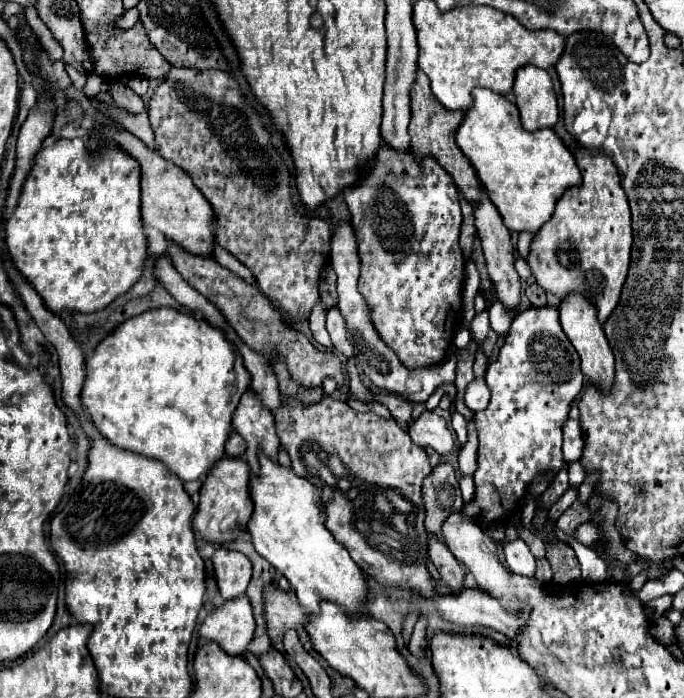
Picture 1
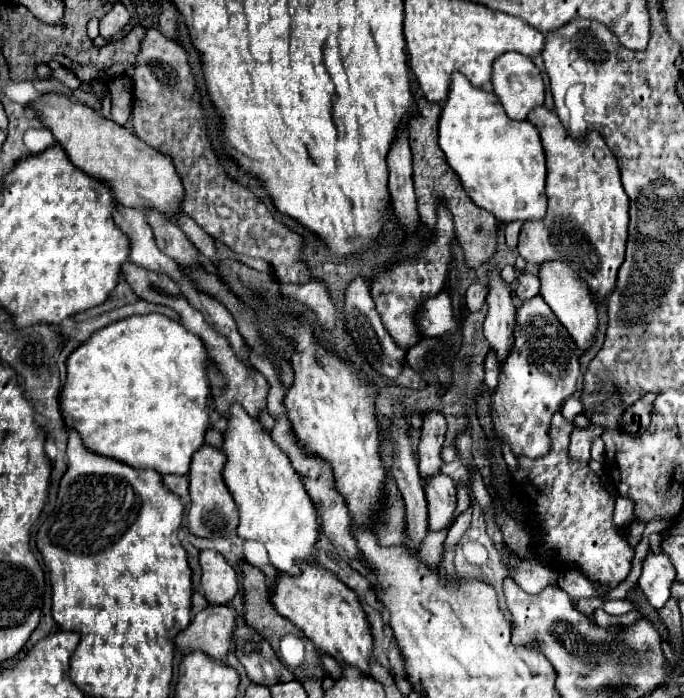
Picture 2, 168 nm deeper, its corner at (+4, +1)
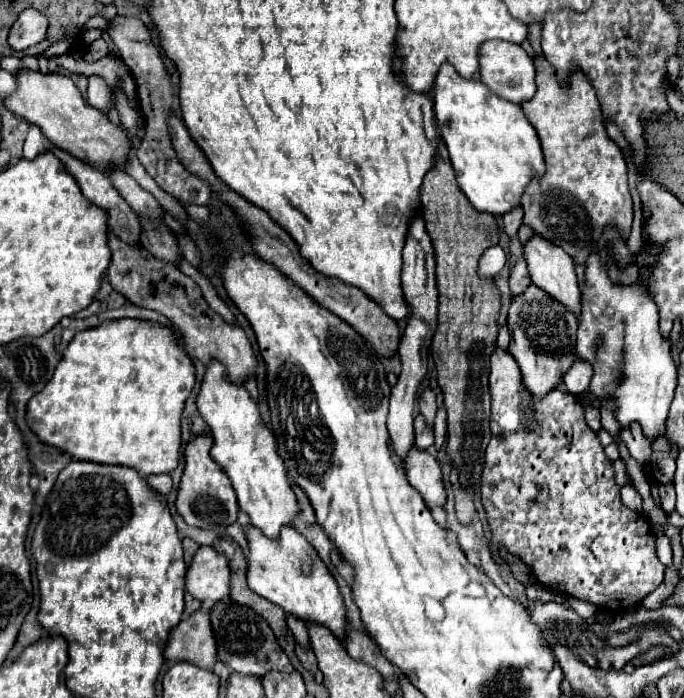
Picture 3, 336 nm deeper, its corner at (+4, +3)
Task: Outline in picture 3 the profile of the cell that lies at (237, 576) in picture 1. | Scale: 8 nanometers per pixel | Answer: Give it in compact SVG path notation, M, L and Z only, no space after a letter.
M201 546L187 566L185 588L201 602L217 602L229 596L229 574L227 558L211 546Z

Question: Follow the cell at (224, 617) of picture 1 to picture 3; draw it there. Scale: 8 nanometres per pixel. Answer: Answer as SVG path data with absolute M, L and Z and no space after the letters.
M197 610L187 620L181 620L171 630L163 656L169 662L185 660L199 668L211 670L217 662L217 648L209 622L209 612Z

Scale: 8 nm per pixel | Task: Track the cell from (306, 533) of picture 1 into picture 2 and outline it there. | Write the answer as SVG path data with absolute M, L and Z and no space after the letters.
M239 404L231 408L231 422L225 430L223 452L227 456L223 478L241 514L237 534L243 540L257 540L265 544L269 562L281 574L297 576L301 572L297 566L299 562L317 562L315 546L319 542L319 522L315 516L315 506L305 490L305 478L293 468L289 456L263 430L261 422L247 416Z

